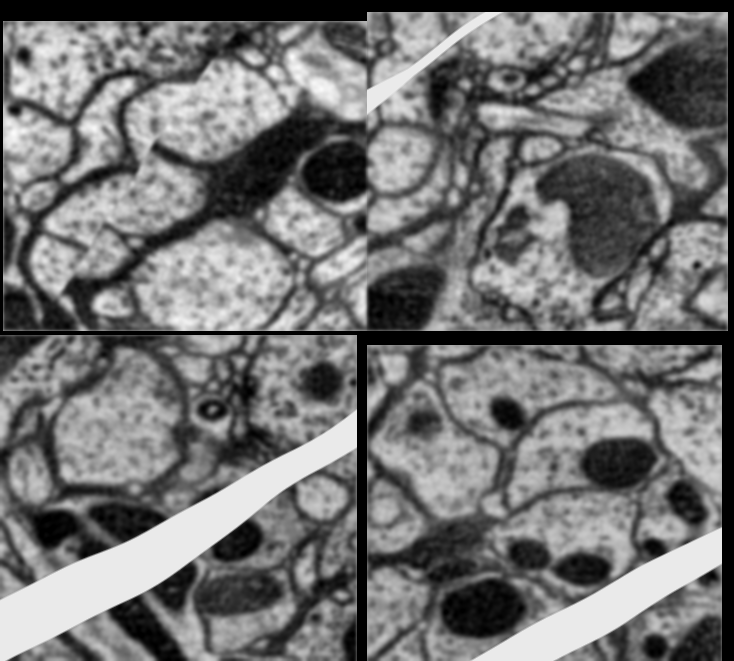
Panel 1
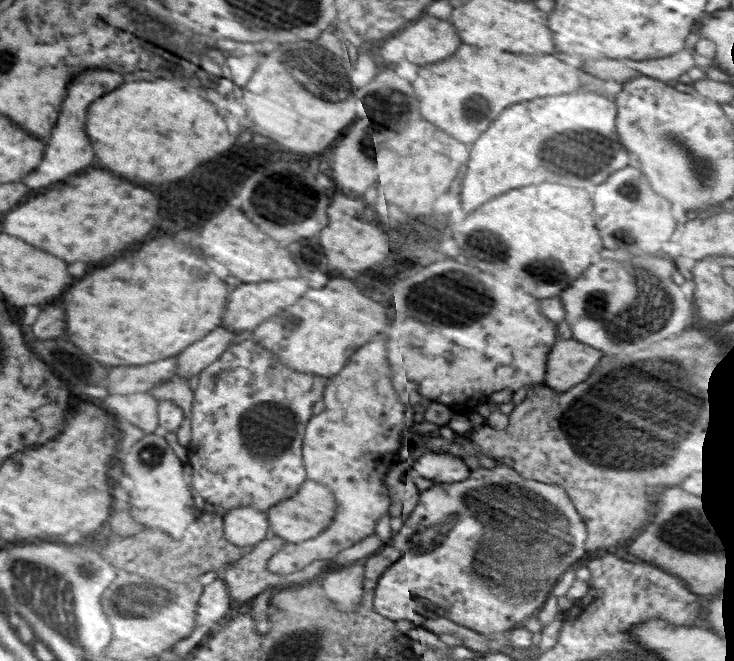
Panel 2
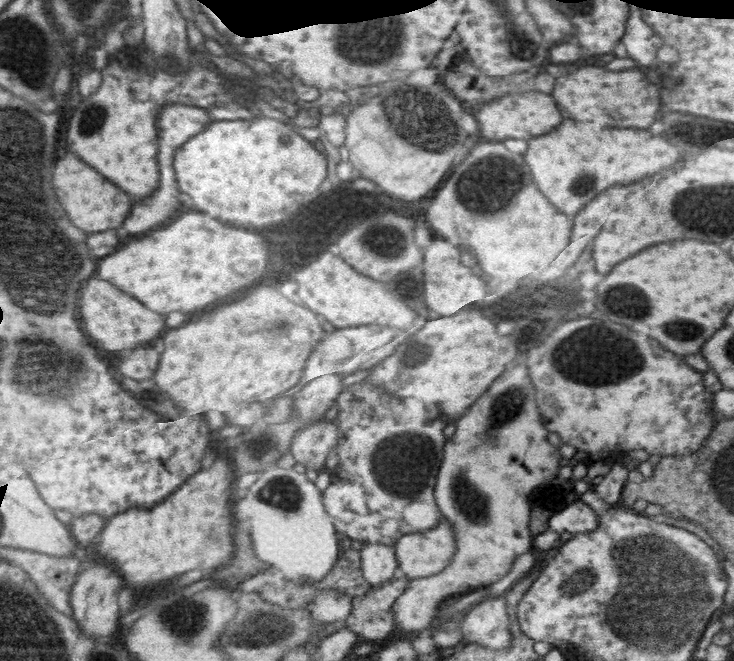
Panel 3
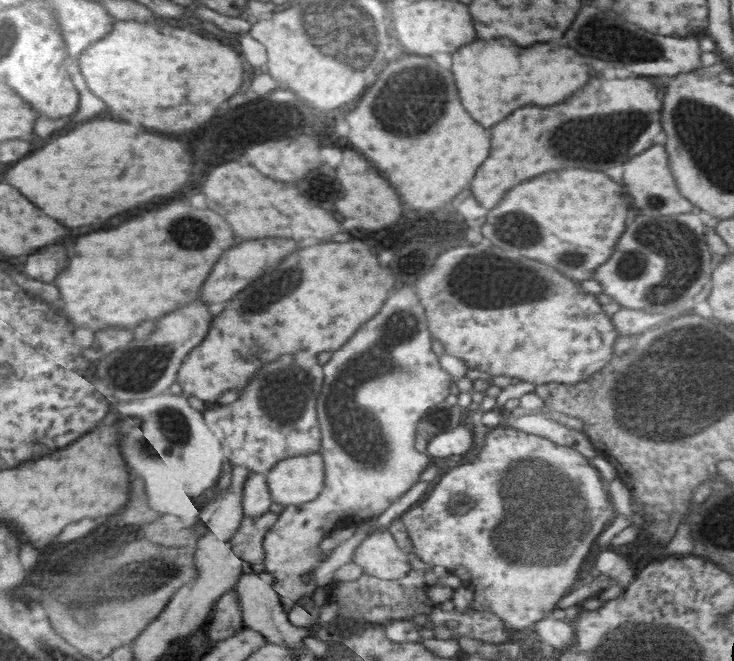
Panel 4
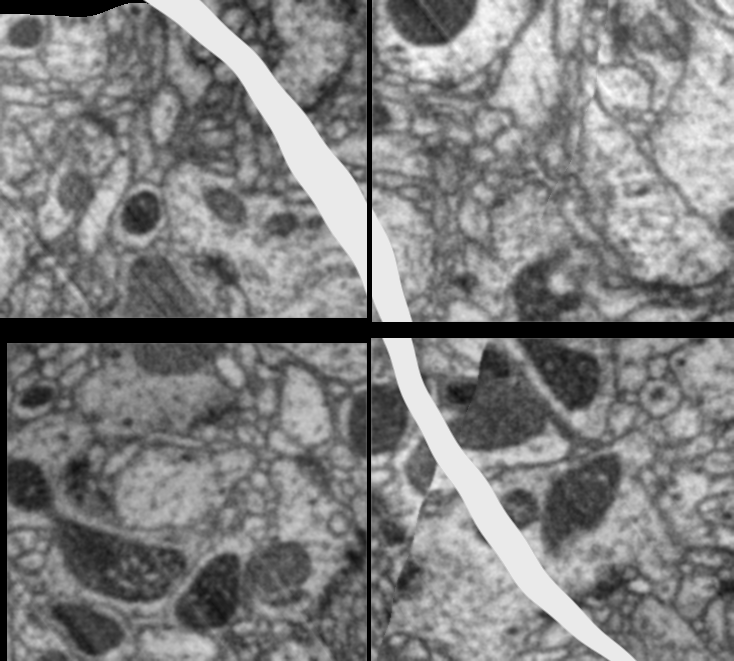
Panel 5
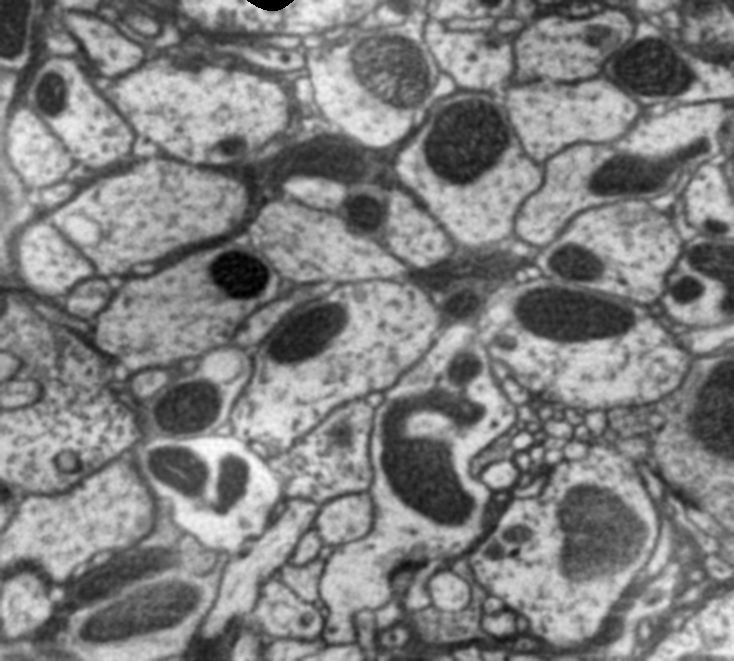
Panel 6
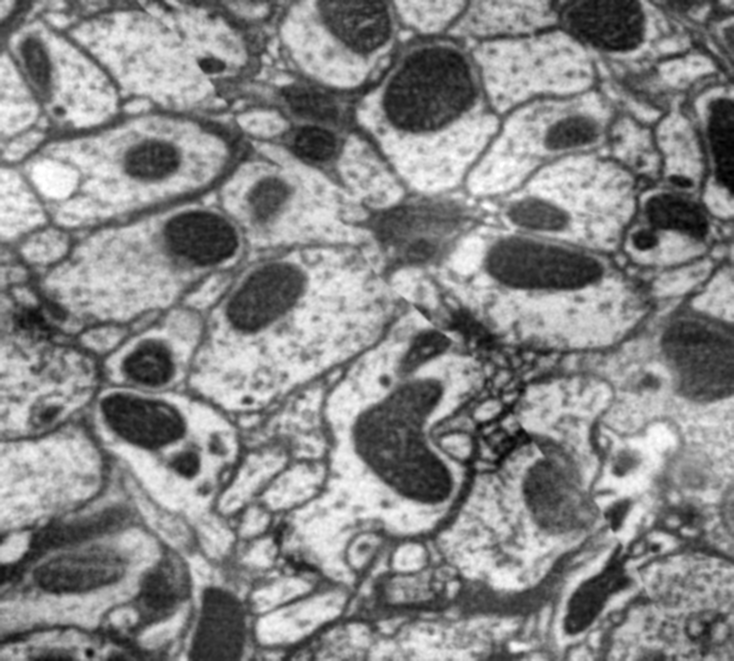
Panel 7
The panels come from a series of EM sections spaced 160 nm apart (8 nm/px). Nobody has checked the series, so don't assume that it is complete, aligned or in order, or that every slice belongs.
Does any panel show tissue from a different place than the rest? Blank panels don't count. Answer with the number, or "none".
5

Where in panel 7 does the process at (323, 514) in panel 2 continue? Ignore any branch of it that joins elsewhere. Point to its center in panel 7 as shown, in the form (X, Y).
(298, 484)

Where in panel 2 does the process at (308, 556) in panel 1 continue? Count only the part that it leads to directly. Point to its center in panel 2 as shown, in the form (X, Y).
(214, 604)

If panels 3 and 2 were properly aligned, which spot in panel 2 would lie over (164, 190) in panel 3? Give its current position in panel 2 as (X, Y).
(62, 145)

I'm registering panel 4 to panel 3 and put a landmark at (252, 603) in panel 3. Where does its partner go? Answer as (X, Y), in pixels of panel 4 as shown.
(157, 544)

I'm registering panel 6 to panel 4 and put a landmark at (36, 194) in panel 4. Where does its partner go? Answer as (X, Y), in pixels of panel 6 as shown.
(88, 235)

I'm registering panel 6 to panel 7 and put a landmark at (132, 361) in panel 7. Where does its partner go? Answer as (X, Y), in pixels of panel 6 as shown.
(164, 408)

